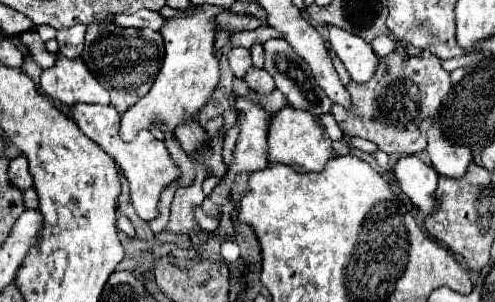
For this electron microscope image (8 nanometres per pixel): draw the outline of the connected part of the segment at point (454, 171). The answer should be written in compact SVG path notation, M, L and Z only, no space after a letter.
M434 118L422 120L418 130L428 140L426 150L430 154L430 160L432 160L436 172L442 176L460 178L464 174L464 170L468 168L468 164L472 162L470 150L466 146L460 146L460 144L454 144L452 140L448 140L442 134L442 128Z

